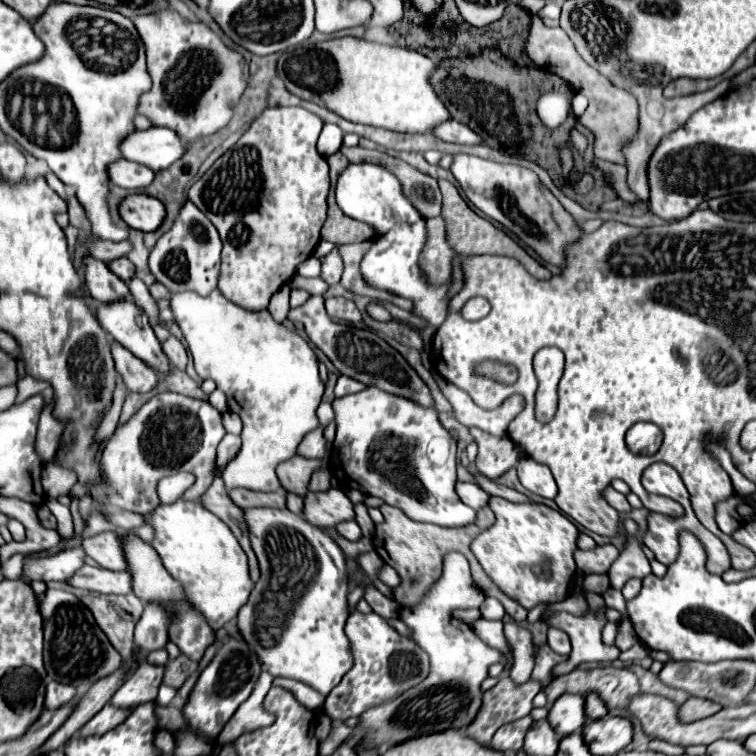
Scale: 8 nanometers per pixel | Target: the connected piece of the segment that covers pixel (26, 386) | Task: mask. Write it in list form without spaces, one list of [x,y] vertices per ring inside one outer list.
[[[26,375],[24,379],[18,381],[18,399],[16,401],[22,403],[32,395],[46,395],[44,399],[50,401],[52,399],[52,385],[48,385],[46,381],[38,381],[38,379]]]

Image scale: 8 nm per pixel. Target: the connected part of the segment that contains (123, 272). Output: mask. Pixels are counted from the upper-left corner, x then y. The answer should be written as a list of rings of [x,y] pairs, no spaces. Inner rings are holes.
[[[120,257],[120,259],[112,261],[108,267],[110,267],[110,271],[114,271],[124,281],[130,281],[136,275],[136,267],[126,257]]]

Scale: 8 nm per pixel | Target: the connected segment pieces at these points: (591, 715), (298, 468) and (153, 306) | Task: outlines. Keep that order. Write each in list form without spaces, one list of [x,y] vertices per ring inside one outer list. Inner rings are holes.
[[[590,693],[590,695],[586,697],[586,717],[588,717],[590,721],[596,721],[596,719],[604,719],[606,715],[608,715],[608,709],[606,709],[606,705],[602,703],[602,699],[600,699],[598,695]]]
[[[300,455],[292,457],[290,461],[284,461],[276,471],[278,471],[278,479],[280,485],[294,495],[306,497],[308,493],[308,483],[310,483],[310,475],[316,469],[326,469],[324,461],[308,461]]]
[[[134,277],[134,279],[128,283],[128,287],[132,289],[132,297],[134,297],[134,301],[144,309],[144,313],[148,315],[148,319],[150,319],[150,321],[158,321],[160,309],[158,309],[156,299],[150,295],[148,287],[146,287],[138,277]]]

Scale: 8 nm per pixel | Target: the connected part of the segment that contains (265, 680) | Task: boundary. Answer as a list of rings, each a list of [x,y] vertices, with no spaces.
[[[270,673],[260,675],[248,701],[232,715],[232,719],[224,725],[224,729],[220,731],[218,737],[240,737],[246,731],[254,731],[254,729],[258,729],[262,725],[270,725],[274,721],[274,717],[264,713],[264,707],[262,707],[262,701],[264,701],[272,681],[274,681],[274,677]]]

